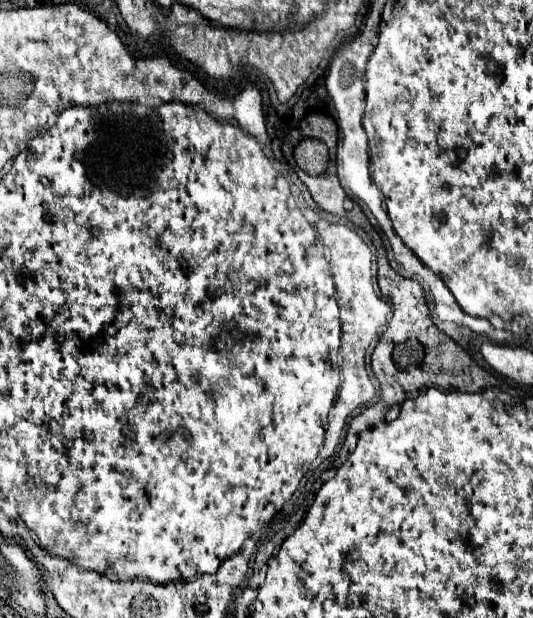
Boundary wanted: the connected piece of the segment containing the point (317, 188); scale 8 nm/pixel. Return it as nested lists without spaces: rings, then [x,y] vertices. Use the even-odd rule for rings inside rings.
[[[298,172],[298,174],[300,174],[300,180],[308,186],[314,202],[324,212],[334,216],[346,216],[346,208],[344,208],[346,194],[338,182],[336,172],[326,172],[324,176],[318,176],[318,178],[306,176],[304,172]]]

